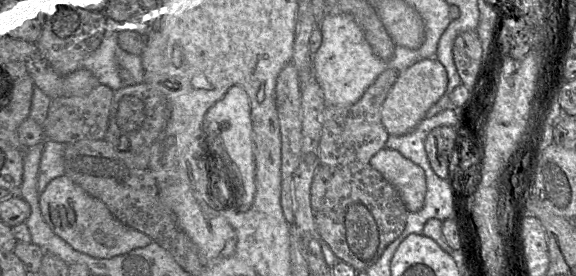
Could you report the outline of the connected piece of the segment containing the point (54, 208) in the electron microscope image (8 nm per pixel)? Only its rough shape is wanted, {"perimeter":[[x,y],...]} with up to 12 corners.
{"perimeter":[[67,175],[40,209],[74,250],[110,259],[151,238],[119,220]]}

